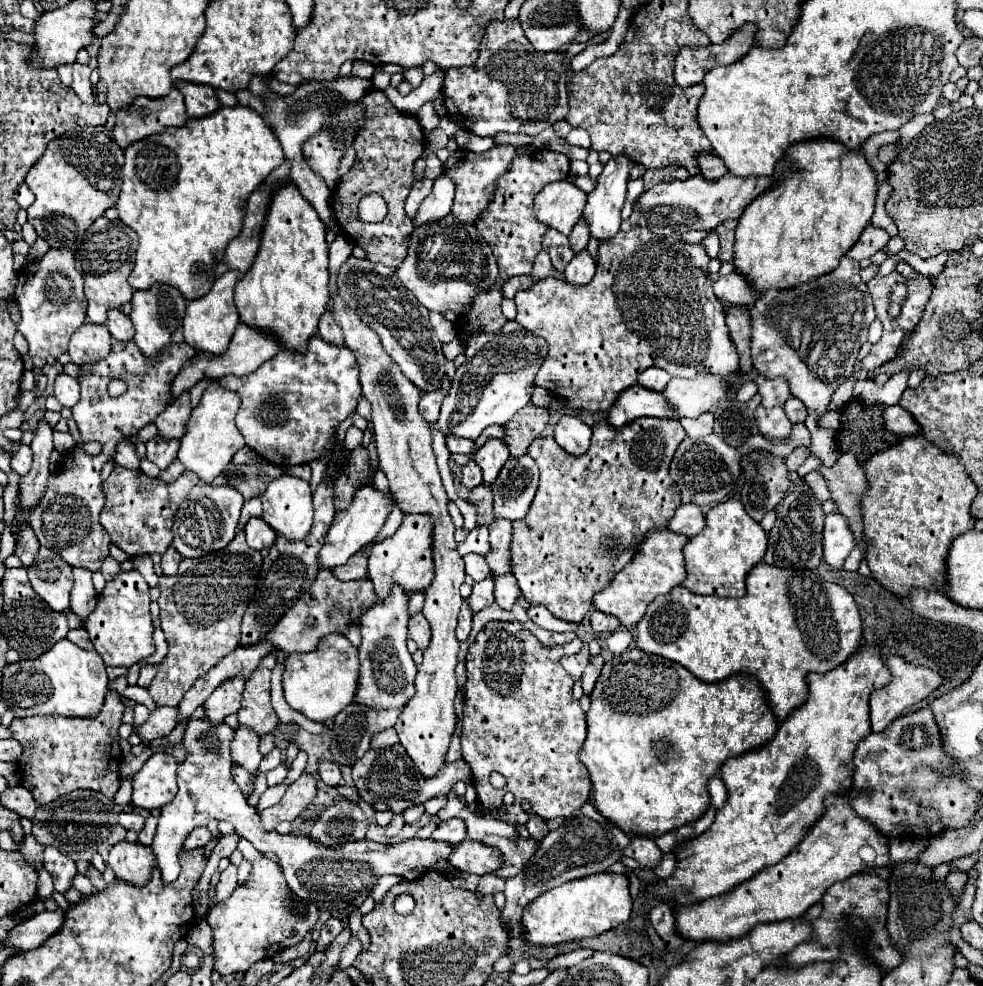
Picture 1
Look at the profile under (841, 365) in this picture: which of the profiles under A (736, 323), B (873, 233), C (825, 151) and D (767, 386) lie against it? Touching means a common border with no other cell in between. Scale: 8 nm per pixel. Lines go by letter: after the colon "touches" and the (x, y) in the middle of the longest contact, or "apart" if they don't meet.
A: touches (749, 342)
B: touches (852, 259)
C: touches (805, 282)
D: touches (776, 377)

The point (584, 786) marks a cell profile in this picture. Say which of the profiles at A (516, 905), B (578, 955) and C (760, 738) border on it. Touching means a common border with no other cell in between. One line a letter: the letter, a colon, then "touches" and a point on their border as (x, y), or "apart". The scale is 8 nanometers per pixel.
A: touches (577, 809)
B: apart
C: touches (581, 761)

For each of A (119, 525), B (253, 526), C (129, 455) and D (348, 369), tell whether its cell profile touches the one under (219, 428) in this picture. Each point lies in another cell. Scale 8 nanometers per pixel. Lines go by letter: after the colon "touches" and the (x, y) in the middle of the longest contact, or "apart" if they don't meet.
A: touches (194, 473)
B: apart
C: apart
D: touches (236, 411)

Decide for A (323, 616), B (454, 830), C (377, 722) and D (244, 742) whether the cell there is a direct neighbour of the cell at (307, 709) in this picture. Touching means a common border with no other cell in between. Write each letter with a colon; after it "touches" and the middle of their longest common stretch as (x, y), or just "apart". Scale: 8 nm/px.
A: touches (319, 643)
B: apart
C: touches (342, 709)
D: apart

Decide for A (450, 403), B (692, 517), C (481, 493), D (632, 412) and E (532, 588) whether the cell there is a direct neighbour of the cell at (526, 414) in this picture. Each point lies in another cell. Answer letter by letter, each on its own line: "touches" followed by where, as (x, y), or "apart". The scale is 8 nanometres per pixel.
A: touches (514, 415)
B: apart
C: apart
D: apart
E: touches (531, 443)

